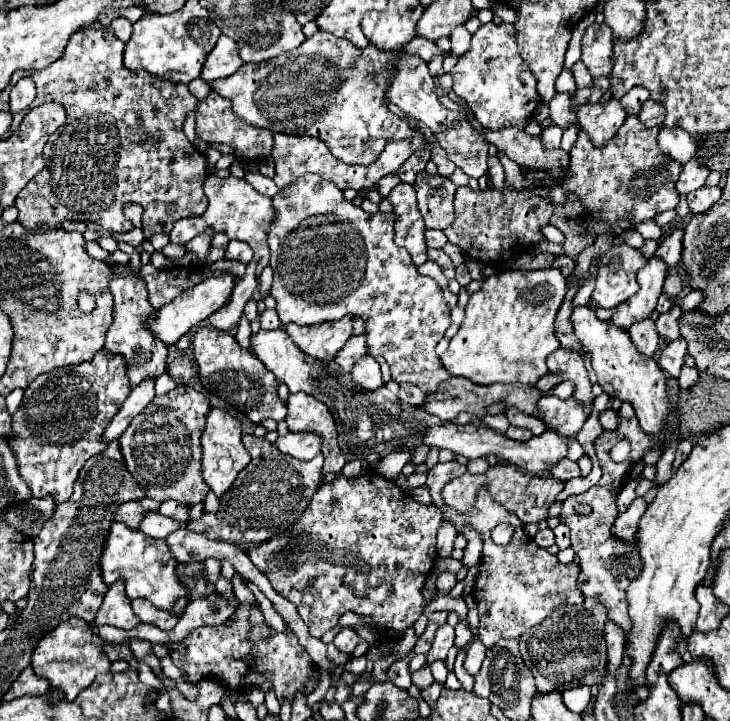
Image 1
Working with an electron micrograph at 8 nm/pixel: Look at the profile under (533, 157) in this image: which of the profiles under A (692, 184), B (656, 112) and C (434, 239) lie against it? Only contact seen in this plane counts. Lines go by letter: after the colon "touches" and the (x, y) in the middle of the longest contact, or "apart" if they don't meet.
A: apart
B: apart
C: apart

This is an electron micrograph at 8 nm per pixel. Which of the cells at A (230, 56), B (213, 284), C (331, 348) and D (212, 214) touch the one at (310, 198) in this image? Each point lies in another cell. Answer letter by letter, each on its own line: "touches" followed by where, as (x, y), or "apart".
A: apart
B: apart
C: touches (318, 322)
D: touches (268, 230)

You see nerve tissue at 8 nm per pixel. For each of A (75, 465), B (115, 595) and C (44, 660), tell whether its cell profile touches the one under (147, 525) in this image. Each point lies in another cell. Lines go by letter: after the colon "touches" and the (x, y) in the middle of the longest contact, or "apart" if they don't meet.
A: apart
B: apart
C: apart

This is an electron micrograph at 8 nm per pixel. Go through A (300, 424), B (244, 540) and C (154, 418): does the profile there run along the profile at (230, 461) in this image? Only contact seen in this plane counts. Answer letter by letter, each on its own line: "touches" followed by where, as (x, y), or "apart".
A: apart
B: touches (242, 468)
C: touches (201, 451)

